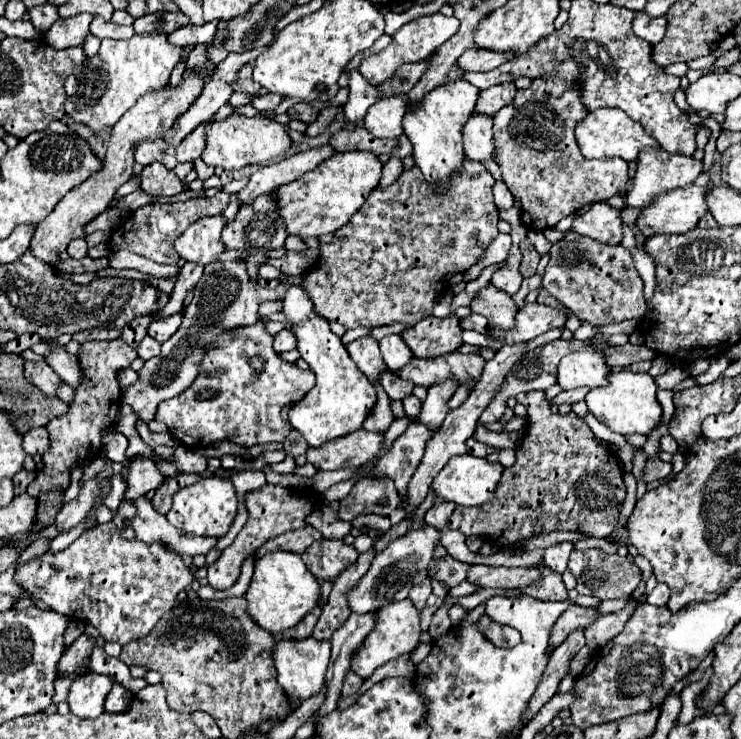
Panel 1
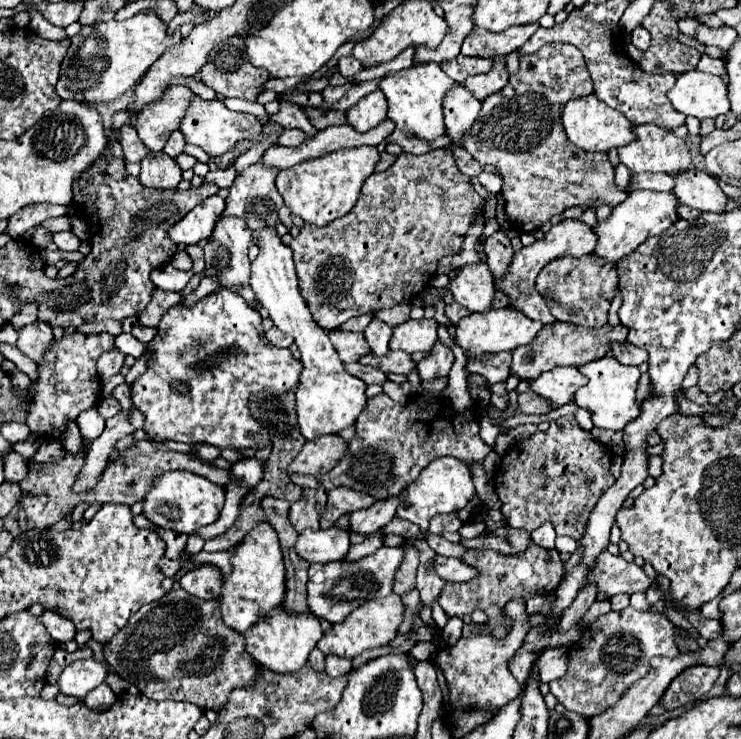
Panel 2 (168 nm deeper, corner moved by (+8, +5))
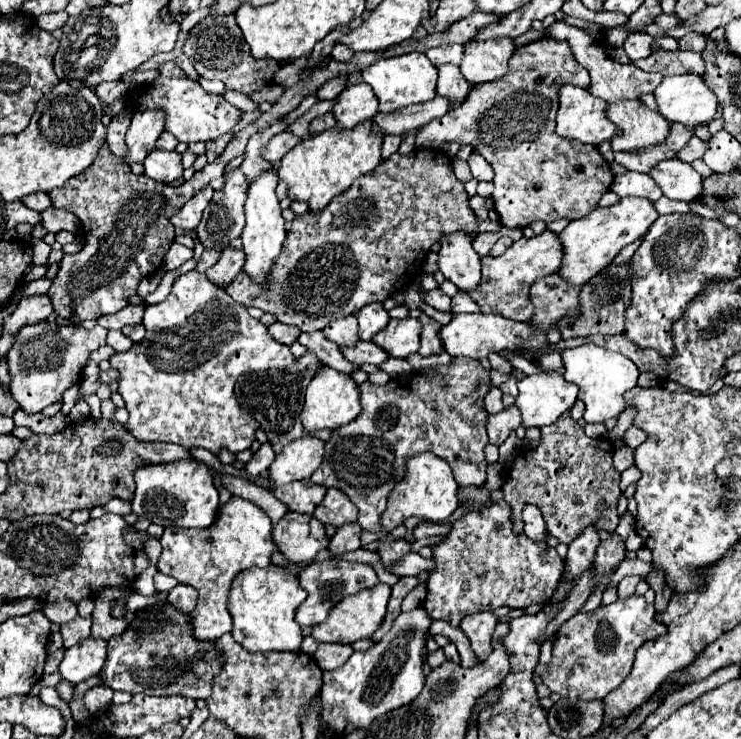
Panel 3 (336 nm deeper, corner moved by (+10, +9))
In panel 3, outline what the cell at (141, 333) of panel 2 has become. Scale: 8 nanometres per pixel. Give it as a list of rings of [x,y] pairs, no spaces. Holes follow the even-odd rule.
[[[140,323],[140,325],[126,325],[126,327],[122,329],[122,333],[126,333],[126,337],[130,337],[134,343],[138,343],[138,341],[144,339],[146,329],[144,329],[142,323]]]

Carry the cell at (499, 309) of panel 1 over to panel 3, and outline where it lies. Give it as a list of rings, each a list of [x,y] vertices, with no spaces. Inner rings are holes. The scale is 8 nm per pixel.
[[[450,233],[442,237],[442,249],[438,267],[448,281],[452,281],[458,291],[470,293],[480,281],[480,255],[472,249],[472,237],[468,233]]]

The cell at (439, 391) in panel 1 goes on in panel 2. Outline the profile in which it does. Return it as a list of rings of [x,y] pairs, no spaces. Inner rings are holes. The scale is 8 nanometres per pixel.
[[[436,341],[436,345],[428,351],[428,355],[416,365],[420,379],[422,381],[430,381],[436,377],[446,377],[450,367],[454,363],[454,353],[450,347],[446,347],[444,343]]]

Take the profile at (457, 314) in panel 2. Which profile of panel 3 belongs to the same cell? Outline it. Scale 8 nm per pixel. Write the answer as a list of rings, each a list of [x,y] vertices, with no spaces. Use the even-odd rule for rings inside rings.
[[[434,289],[434,291],[428,291],[426,293],[426,299],[424,299],[430,307],[434,307],[434,309],[438,309],[438,311],[450,311],[450,305],[452,305],[452,299],[446,295],[446,293],[442,293],[440,289]]]

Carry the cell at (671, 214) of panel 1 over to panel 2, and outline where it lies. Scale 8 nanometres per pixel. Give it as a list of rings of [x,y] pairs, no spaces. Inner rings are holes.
[[[632,191],[626,197],[626,201],[622,201],[620,205],[616,205],[612,209],[608,219],[598,221],[594,225],[598,241],[596,241],[596,249],[592,251],[592,255],[600,257],[608,263],[618,263],[622,257],[632,253],[640,243],[644,243],[644,239],[648,239],[652,235],[660,235],[672,223],[676,223],[676,219],[678,219],[676,207],[678,207],[678,201],[676,201],[676,195],[672,191],[668,191],[668,193]]]

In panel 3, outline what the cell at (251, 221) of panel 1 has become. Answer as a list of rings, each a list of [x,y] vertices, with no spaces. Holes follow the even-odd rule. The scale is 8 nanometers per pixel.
[[[278,119],[274,125],[270,125],[268,129],[264,129],[262,133],[256,133],[254,137],[250,137],[246,151],[244,151],[244,161],[240,165],[240,171],[246,175],[246,183],[252,185],[256,181],[256,177],[260,177],[266,171],[272,171],[274,165],[262,157],[262,149],[268,145],[268,141],[276,135],[282,133],[286,129],[286,123],[282,119]]]

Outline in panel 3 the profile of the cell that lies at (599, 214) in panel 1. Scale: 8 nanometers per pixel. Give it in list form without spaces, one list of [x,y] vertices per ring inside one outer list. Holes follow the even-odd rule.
[[[546,229],[544,233],[534,235],[532,239],[522,237],[520,241],[512,243],[504,255],[500,257],[490,255],[482,259],[482,281],[478,289],[470,293],[470,297],[480,305],[482,313],[498,313],[514,321],[530,321],[534,315],[530,287],[538,277],[558,271],[562,257],[564,257],[564,247],[558,233]]]

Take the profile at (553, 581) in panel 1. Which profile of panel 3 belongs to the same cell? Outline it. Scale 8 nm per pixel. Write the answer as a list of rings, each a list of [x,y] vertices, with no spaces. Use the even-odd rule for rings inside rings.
[[[460,487],[458,493],[460,503],[474,503],[474,511],[454,521],[446,541],[432,547],[438,569],[434,569],[434,573],[428,577],[428,595],[424,607],[430,617],[450,621],[450,625],[458,627],[462,617],[470,613],[492,611],[502,605],[524,609],[532,603],[544,603],[546,597],[554,593],[558,573],[562,573],[562,557],[556,553],[556,549],[548,543],[536,543],[524,533],[514,535],[510,507],[504,501],[492,503],[484,509],[484,513],[480,513],[480,503],[488,503],[490,495],[484,487]]]

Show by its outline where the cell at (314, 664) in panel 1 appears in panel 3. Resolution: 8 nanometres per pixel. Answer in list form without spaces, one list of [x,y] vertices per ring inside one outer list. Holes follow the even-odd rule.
[[[270,565],[270,569],[248,569],[238,575],[234,589],[230,591],[230,615],[232,637],[250,653],[290,651],[298,653],[304,639],[302,625],[296,623],[296,611],[306,601],[306,591],[298,583],[298,575]]]

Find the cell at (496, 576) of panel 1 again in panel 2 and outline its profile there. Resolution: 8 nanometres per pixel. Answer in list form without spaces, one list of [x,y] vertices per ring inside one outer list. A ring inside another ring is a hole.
[[[436,555],[432,561],[434,573],[440,575],[444,581],[470,581],[474,579],[478,573],[476,569],[464,565],[460,559],[452,559],[452,557],[440,557]]]

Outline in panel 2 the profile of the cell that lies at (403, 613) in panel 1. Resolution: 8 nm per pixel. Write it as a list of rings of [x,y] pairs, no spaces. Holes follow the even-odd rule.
[[[392,593],[388,597],[366,601],[364,605],[360,605],[358,609],[354,609],[342,623],[332,625],[330,631],[326,631],[322,635],[322,639],[318,641],[316,647],[322,653],[326,653],[326,655],[334,653],[334,655],[340,655],[340,657],[354,659],[364,649],[388,645],[396,637],[396,629],[402,623],[402,613],[404,613],[404,605],[402,605],[402,601],[400,601],[400,597],[396,593]]]

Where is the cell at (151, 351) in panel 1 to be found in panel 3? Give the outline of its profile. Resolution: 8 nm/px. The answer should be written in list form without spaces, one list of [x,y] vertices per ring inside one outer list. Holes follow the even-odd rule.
[[[108,331],[108,339],[106,339],[106,343],[108,343],[112,349],[116,349],[118,353],[120,353],[120,351],[126,351],[126,349],[132,347],[132,341],[130,341],[122,331]]]

